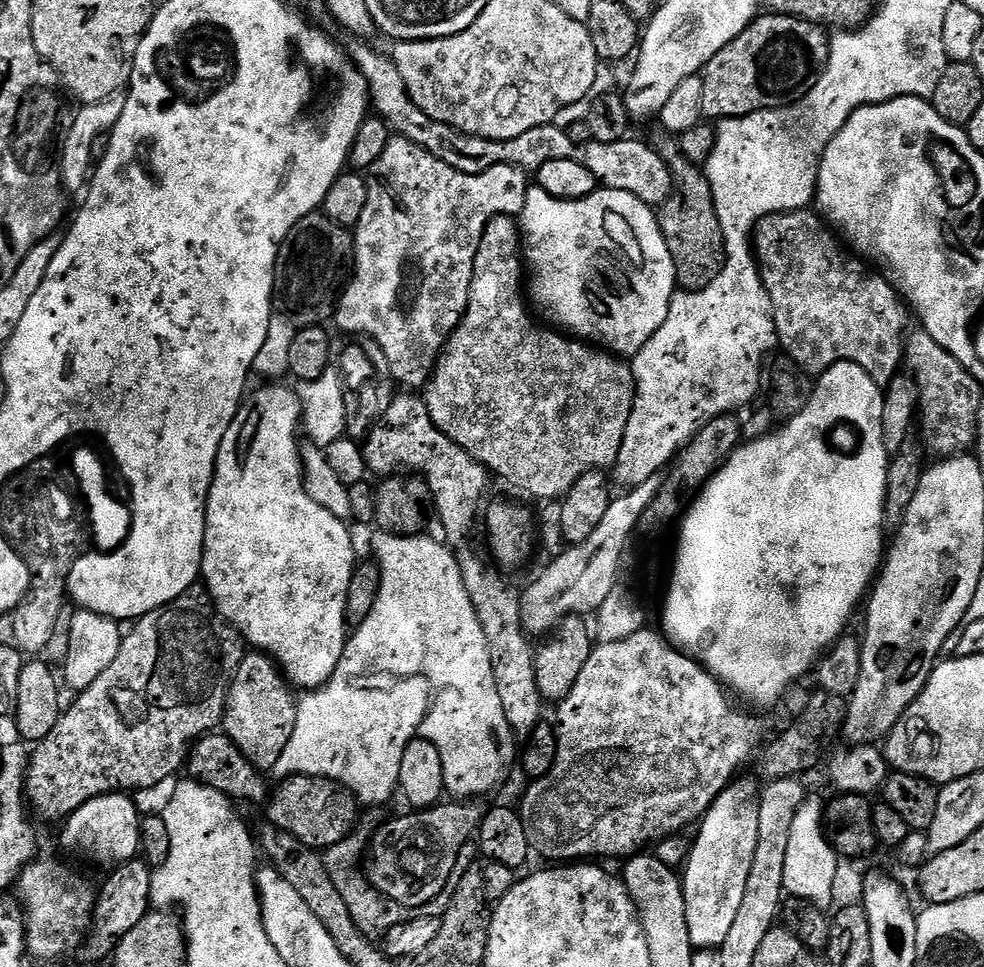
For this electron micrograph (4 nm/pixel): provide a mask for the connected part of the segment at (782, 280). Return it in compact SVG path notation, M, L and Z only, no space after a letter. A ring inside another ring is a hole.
M812 210L768 216L756 225L754 248L756 244L756 260L760 263L758 271L760 281L772 300L779 347L785 348L794 362L792 364L805 373L819 374L845 360L862 366L874 383L887 386L902 368L906 333L909 331L909 309L902 303L900 293L883 275L880 277L868 272L869 265L863 259L847 256L836 245L835 238L825 221Z

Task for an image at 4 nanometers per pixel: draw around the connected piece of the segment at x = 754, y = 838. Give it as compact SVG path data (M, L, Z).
M737 779L735 782L725 788L724 793L719 796L714 803L704 813L702 819L699 821L698 829L700 833L697 834L696 840L691 841L691 852L688 855L686 863L682 868L682 883L684 885L684 901L686 902L686 926L690 930L690 942L693 949L699 950L702 948L710 948L713 950L719 949L721 945L726 942L726 936L730 934L733 929L734 920L738 917L738 912L742 907L743 898L746 894L747 879L750 878L751 863L754 862L755 851L758 849L759 840L759 808L760 801L758 799L758 788L755 788L748 780Z

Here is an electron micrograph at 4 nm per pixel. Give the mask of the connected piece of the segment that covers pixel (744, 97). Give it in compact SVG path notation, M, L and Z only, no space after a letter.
M760 14L753 20L750 26L746 26L746 30L742 30L742 34L738 34L738 38L731 40L722 50L718 50L718 54L714 54L714 58L710 58L710 62L704 67L702 79L702 110L704 116L710 118L713 116L713 121L719 122L727 120L729 116L745 116L746 114L754 114L755 112L765 112L767 108L782 108L791 106L818 82L818 78L824 73L824 68L828 65L830 55L830 36L827 31L819 24L811 24L808 20L800 20L796 16L777 16L775 14Z

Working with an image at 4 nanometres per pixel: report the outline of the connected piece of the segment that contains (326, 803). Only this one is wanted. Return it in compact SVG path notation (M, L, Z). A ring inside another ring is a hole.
M289 776L279 783L280 789L271 793L266 804L267 823L286 830L286 834L294 834L294 838L308 848L325 850L342 842L342 838L357 827L358 801L344 785L325 780L322 776Z

